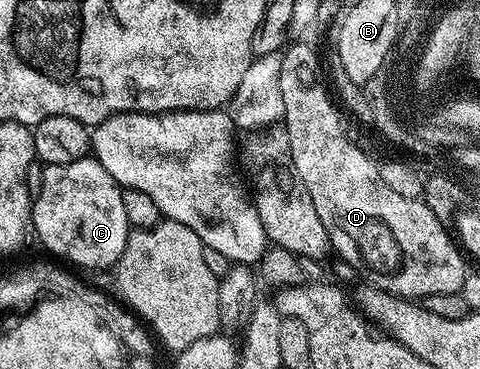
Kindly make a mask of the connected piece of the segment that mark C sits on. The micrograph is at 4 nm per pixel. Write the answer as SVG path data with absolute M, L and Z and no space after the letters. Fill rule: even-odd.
M94 157L69 165L46 165L43 175L41 193L33 199L29 220L33 235L35 231L53 254L76 263L80 269L114 268L129 234L125 205L121 202L123 188Z

